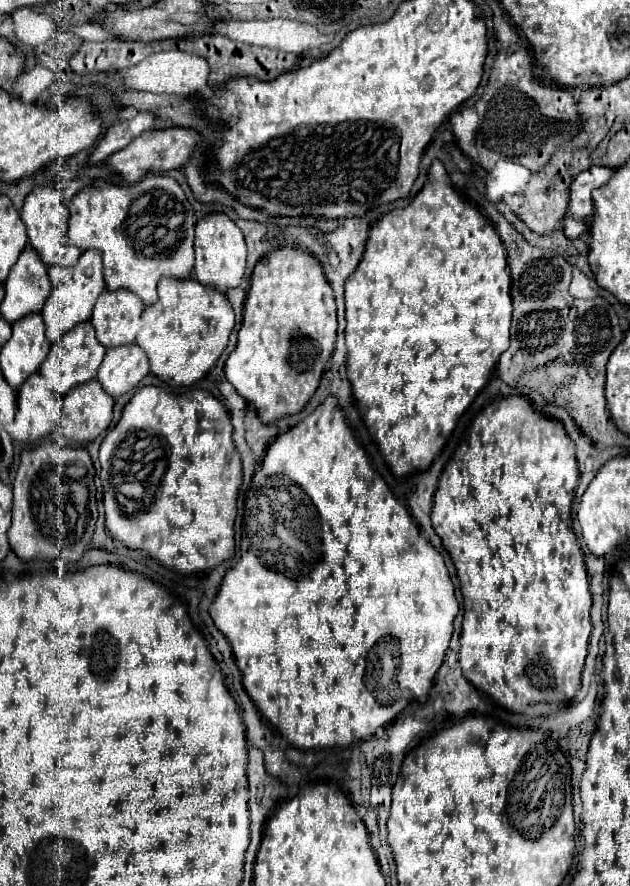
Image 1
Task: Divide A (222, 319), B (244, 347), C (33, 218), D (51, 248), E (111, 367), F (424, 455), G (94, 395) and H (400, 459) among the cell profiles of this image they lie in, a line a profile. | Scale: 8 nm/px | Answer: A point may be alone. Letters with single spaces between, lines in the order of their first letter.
A
B
C D
E
F H
G

